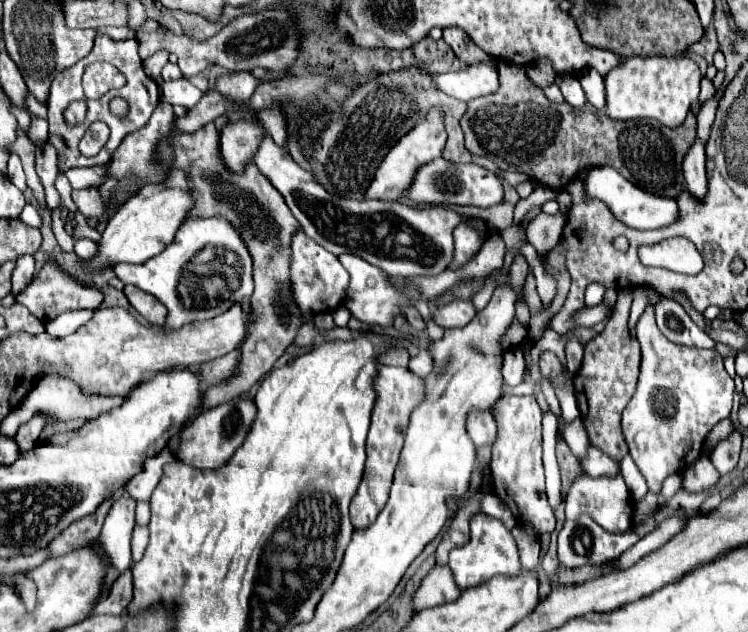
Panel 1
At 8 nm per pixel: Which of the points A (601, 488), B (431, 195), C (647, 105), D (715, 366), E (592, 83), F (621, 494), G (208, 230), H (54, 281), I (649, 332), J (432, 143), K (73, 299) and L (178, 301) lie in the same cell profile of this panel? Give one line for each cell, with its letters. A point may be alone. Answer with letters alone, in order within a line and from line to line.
A F
B
C
D I
E
G L
H K
J

